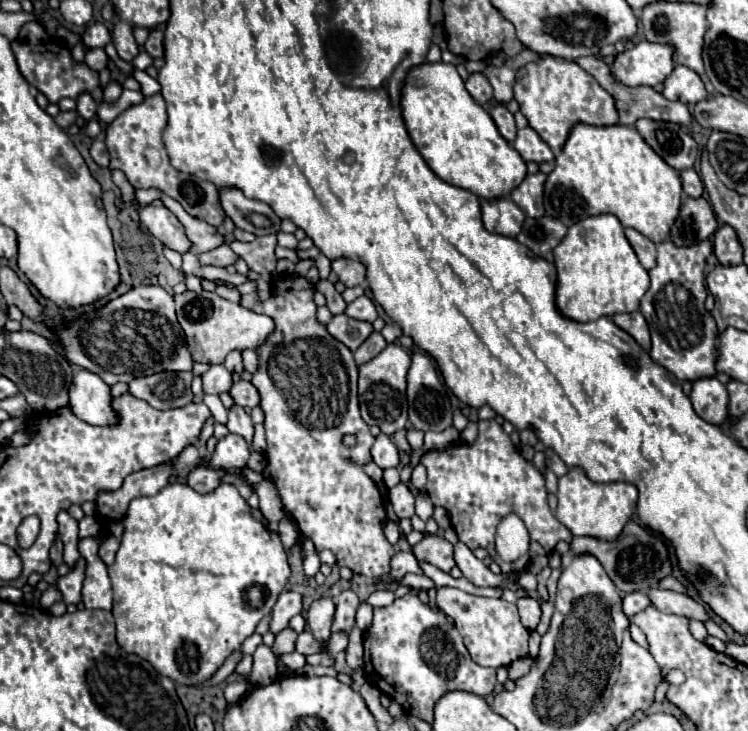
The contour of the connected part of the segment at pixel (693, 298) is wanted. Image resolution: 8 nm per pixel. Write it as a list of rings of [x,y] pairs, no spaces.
[[[703,240],[693,246],[675,246],[673,242],[657,244],[657,266],[649,270],[651,286],[641,298],[641,314],[645,316],[653,348],[649,356],[673,372],[681,382],[717,378],[723,384],[731,382],[731,376],[715,370],[717,362],[717,326],[711,312],[705,310],[705,260],[713,252],[711,240]]]

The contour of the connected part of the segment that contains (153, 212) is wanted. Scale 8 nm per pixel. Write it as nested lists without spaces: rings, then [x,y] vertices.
[[[141,206],[139,216],[141,216],[141,222],[149,228],[149,232],[157,240],[161,240],[167,248],[171,248],[179,254],[185,254],[191,250],[191,242],[185,236],[183,224],[167,208],[163,208],[163,206]]]

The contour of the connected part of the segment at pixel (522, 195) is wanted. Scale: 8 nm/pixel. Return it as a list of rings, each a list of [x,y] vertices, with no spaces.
[[[543,172],[529,174],[521,182],[521,186],[517,186],[509,196],[531,218],[545,216],[545,208],[543,208],[543,184],[545,184],[545,180],[547,180],[547,176]]]

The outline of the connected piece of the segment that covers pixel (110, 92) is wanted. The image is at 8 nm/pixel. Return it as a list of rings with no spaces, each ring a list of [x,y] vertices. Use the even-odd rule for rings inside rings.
[[[111,80],[107,86],[105,86],[105,102],[115,102],[123,92],[123,86],[115,80]]]

